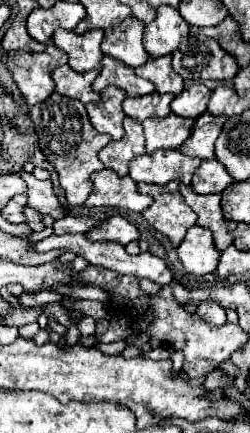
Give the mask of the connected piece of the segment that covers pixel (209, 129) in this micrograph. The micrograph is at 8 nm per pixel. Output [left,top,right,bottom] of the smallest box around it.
[179,112,225,160]

